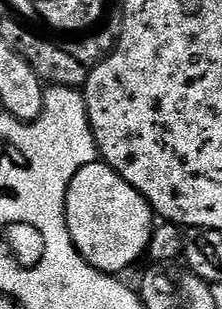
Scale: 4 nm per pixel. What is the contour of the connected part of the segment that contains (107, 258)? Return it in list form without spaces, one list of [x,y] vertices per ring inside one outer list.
[[[97,159],[84,165],[69,182],[65,213],[74,247],[94,268],[122,273],[149,250],[156,212],[145,196],[118,171]]]

